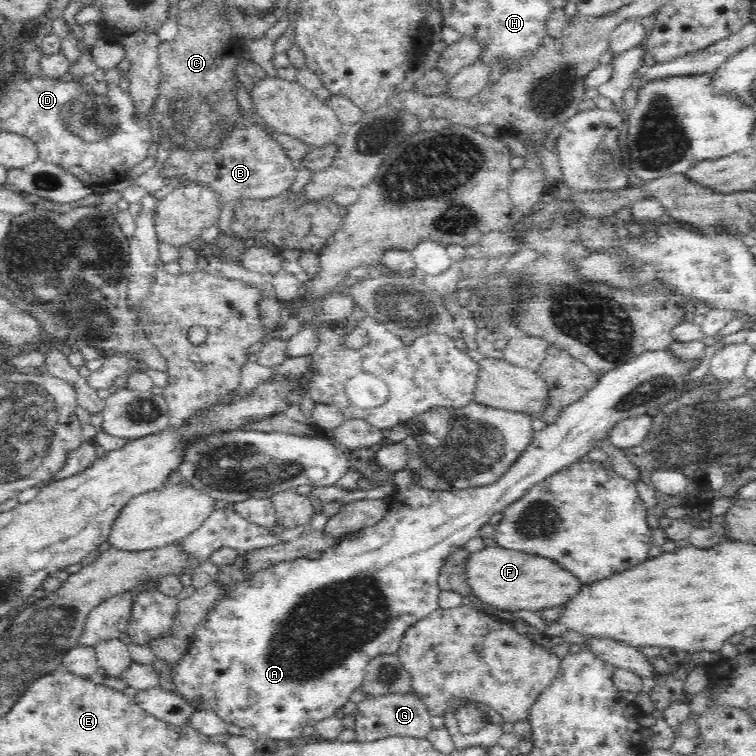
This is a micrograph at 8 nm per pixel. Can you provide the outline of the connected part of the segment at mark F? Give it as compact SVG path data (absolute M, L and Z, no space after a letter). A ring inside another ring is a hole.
M497 544L486 547L467 558L467 575L471 591L484 603L501 611L542 611L569 605L582 590L590 590L577 574L552 558L528 554L521 550L508 550Z

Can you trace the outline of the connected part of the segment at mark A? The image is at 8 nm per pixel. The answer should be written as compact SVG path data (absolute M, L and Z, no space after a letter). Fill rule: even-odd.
M646 350L640 356L637 356L632 362L619 366L611 370L604 376L599 377L599 382L595 388L592 388L588 394L579 398L574 404L567 406L554 420L543 430L533 433L532 442L526 446L526 450L514 461L514 464L500 477L496 482L484 486L473 486L469 489L457 491L438 492L426 490L416 484L410 473L406 470L395 471L396 486L391 495L391 502L385 517L374 526L361 529L357 537L346 537L338 546L325 550L320 559L295 558L289 561L268 563L266 566L254 567L250 551L240 551L235 558L234 563L220 566L218 577L214 584L219 586L219 594L216 596L215 606L211 608L210 613L203 619L193 632L187 644L186 653L176 663L170 663L170 676L174 684L174 693L188 702L197 706L198 710L214 714L226 725L235 725L242 729L254 729L261 736L274 738L274 740L292 740L302 738L303 730L306 726L313 726L316 722L323 719L339 715L342 707L348 700L353 690L362 686L365 677L365 668L370 660L382 654L395 654L398 651L402 638L406 632L418 623L422 618L430 613L434 613L439 608L439 595L442 592L440 587L440 573L445 565L445 560L451 554L464 549L464 546L476 538L480 528L488 524L488 520L496 514L502 513L506 506L522 498L533 486L540 485L547 478L560 473L562 469L568 469L575 462L578 462L584 454L588 454L593 448L600 447L602 441L606 440L609 432L617 425L617 422L646 414L650 408L662 408L664 405L675 401L680 394L687 390L691 383L689 374L696 370L704 360L700 358L682 358L672 350Z

